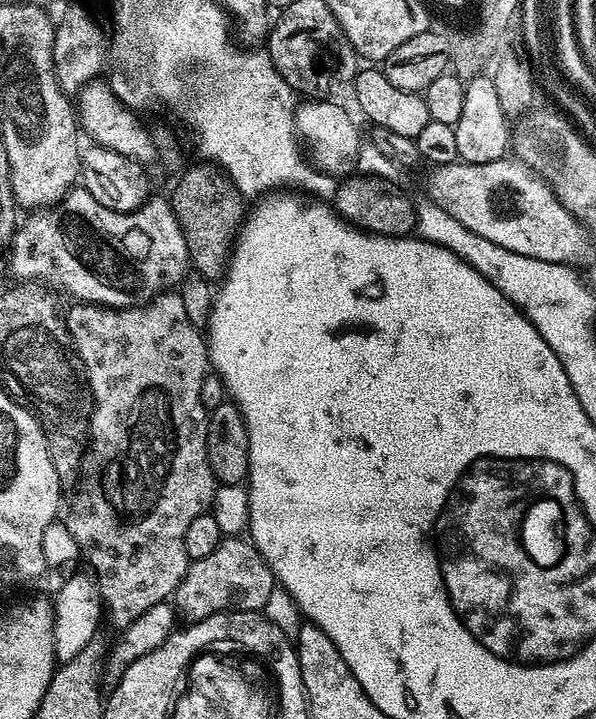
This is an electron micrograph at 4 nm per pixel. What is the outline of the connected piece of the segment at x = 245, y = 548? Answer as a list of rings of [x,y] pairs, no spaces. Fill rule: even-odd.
[[[221,539],[217,548],[206,554],[206,558],[198,558],[189,563],[186,574],[174,593],[175,611],[183,619],[185,616],[185,621],[195,622],[202,618],[210,618],[219,612],[259,612],[266,606],[266,598],[270,598],[274,587],[274,577],[268,563],[257,551],[256,545],[247,539],[244,540]]]

